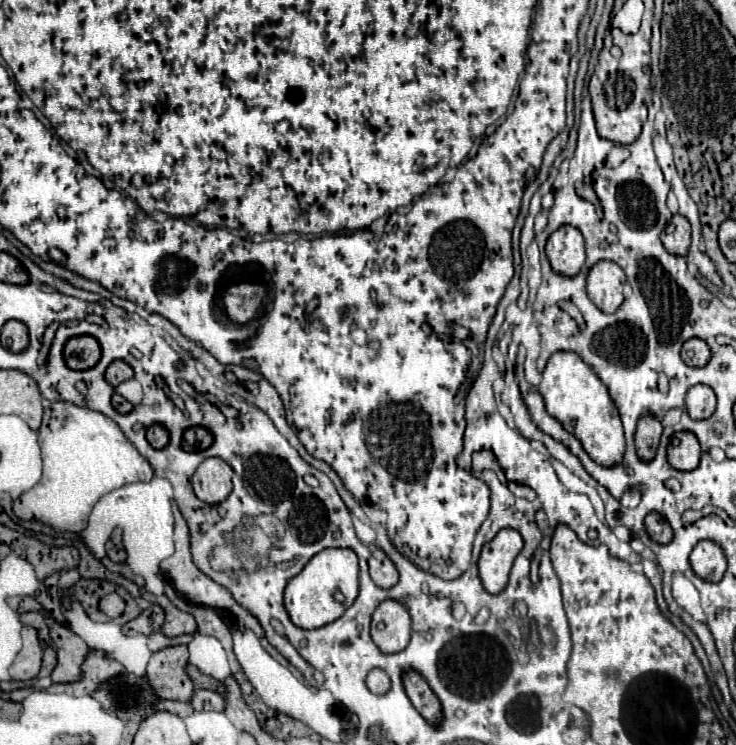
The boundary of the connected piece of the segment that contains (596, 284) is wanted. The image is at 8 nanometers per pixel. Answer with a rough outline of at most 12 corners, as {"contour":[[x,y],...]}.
{"contour":[[601,260],[589,270],[587,294],[601,312],[623,304],[625,272]]}

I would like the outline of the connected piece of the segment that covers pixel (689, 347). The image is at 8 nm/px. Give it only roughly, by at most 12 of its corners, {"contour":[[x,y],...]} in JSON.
{"contour":[[691,338],[681,348],[687,366],[705,366],[711,358],[709,346]]}

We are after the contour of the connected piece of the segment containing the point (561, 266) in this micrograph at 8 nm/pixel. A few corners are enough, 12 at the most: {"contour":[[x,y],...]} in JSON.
{"contour":[[573,226],[549,236],[545,254],[557,274],[585,266],[585,244]]}

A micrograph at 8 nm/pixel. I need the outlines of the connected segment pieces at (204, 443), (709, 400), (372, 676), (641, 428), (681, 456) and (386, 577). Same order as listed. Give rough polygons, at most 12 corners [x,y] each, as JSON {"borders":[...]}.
{"borders":[[[195,426],[183,434],[183,450],[201,452],[213,444],[205,428]],[[697,384],[687,390],[687,414],[705,420],[715,412],[715,392]],[[383,670],[367,674],[367,688],[373,694],[385,694],[391,680]],[[643,416],[635,446],[643,462],[653,460],[661,438],[661,422]],[[691,432],[671,436],[669,464],[681,472],[699,466],[701,446]],[[379,548],[369,558],[377,586],[391,588],[399,580],[393,562]]]}

